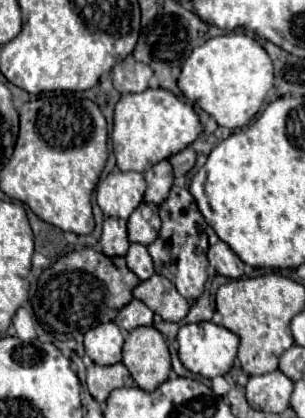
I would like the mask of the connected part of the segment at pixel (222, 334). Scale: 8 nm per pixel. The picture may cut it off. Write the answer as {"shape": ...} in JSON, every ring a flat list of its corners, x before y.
{"shape":[[202,321,202,323,192,323,192,325,184,325,178,331,178,357,182,361,182,365,206,379,214,379,216,375,226,375,226,371,230,371,234,359,236,359,236,351,238,351,238,337,234,333,230,333,226,327,214,325,210,321]]}

